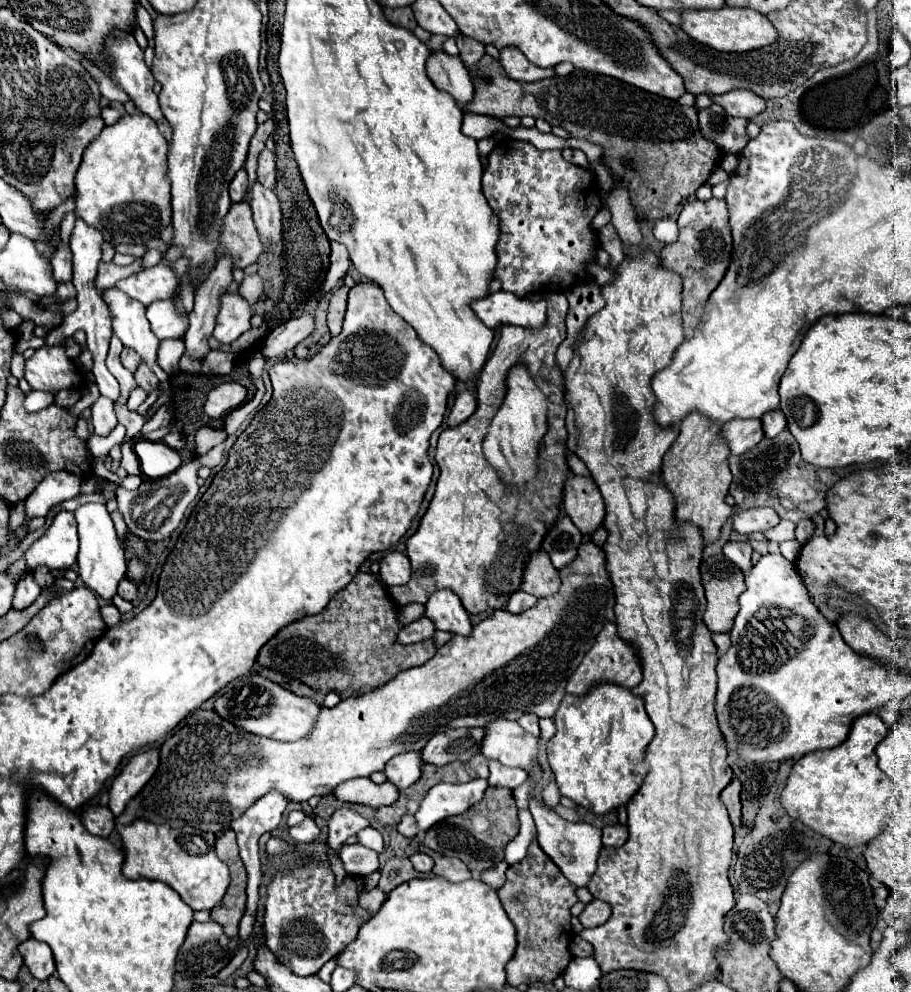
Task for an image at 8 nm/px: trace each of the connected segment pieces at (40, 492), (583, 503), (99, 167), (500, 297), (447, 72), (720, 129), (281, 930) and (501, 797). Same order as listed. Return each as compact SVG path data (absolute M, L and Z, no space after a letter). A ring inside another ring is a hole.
M51 472L45 480L35 488L35 492L25 500L25 518L47 516L47 512L79 494L81 480L69 472Z
M591 476L567 478L563 490L563 504L567 516L585 536L591 536L605 518L603 496Z
M125 114L113 126L105 126L101 136L85 148L75 176L77 218L99 228L105 242L111 244L143 244L159 236L171 224L167 152L169 142L147 114Z
M495 292L483 300L471 304L475 314L485 326L497 328L499 324L517 324L523 328L539 328L547 320L547 304L543 300L533 302L527 298L517 298L511 292Z
M443 50L431 52L427 64L427 76L439 88L449 92L459 106L465 106L473 96L473 82L459 56L449 56Z
M717 104L699 112L699 130L707 136L707 140L719 144L719 148L729 154L739 154L749 142L747 120L727 116Z
M309 858L295 860L291 868L279 868L267 886L265 902L265 940L279 962L299 976L311 976L321 966L335 958L351 940L355 940L361 924L371 916L369 910L359 906L363 878L347 874L337 886L335 874L327 862ZM303 862L303 866L299 866Z
M489 786L485 790L485 798L477 802L473 808L431 826L423 836L423 844L443 856L459 858L471 872L483 872L503 860L505 846L517 834L519 834L519 818L513 792L507 788Z

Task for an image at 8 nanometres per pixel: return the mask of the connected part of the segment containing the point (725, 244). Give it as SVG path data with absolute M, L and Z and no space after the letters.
M711 198L707 202L691 200L683 206L679 218L679 240L673 244L667 244L661 250L661 262L665 268L681 276L683 282L683 330L685 338L691 338L703 308L707 304L707 298L717 288L721 278L727 272L727 266L731 262L731 228L729 228L729 212L725 200Z

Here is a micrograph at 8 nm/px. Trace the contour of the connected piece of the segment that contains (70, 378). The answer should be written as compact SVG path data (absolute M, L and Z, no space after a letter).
M43 346L43 348L35 350L35 354L25 364L25 380L29 382L29 386L33 390L49 390L49 392L83 386L83 382L85 382L79 368L65 356L63 346Z

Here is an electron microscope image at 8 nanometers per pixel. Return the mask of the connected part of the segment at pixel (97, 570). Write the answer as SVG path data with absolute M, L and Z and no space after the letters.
M83 504L75 510L75 518L79 524L79 576L85 582L85 586L101 596L103 600L113 600L117 594L119 582L125 578L125 550L121 548L121 542L115 534L113 520L105 508L105 504Z

